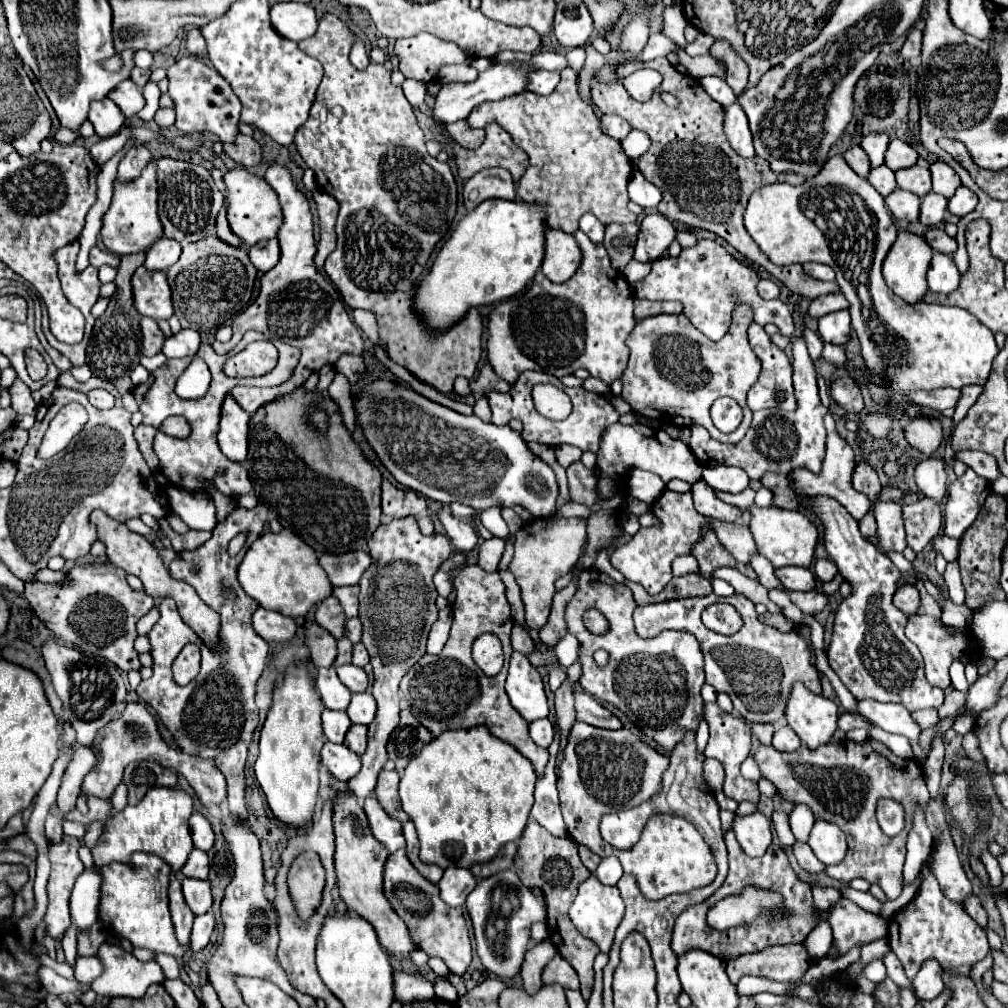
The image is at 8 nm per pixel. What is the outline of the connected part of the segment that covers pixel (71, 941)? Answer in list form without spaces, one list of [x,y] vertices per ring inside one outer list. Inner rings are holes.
[[[72,924],[62,937],[62,947],[66,957],[66,964],[74,967],[77,957],[77,928]]]

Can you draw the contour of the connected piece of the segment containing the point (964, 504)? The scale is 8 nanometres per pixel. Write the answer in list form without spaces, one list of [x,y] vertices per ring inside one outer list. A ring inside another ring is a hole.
[[[968,467],[966,473],[948,487],[944,507],[944,533],[948,537],[960,539],[962,533],[978,517],[978,511],[984,505],[990,491],[992,491],[990,481],[982,479]]]

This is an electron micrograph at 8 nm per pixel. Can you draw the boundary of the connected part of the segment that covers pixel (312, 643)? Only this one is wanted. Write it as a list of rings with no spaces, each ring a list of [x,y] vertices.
[[[312,623],[306,629],[306,647],[310,649],[310,661],[316,667],[330,667],[336,659],[336,639],[322,629],[320,625]]]

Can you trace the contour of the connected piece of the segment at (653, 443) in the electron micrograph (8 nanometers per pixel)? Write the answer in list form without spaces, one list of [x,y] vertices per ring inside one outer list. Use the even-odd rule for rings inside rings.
[[[614,423],[604,429],[602,441],[600,441],[600,451],[598,451],[598,467],[596,471],[598,478],[612,476],[616,480],[617,492],[625,490],[626,477],[632,467],[640,467],[644,471],[652,471],[661,477],[664,483],[672,479],[682,479],[686,483],[696,483],[702,479],[702,465],[696,465],[694,453],[690,451],[688,445],[684,445],[678,439],[672,439],[666,431],[662,429],[652,429],[642,423],[634,425],[622,425]],[[624,483],[624,486],[621,484]]]

